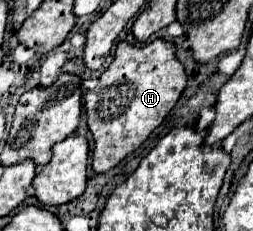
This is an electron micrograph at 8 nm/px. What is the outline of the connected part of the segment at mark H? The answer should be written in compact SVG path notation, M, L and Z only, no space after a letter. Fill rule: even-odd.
M153 39L143 47L117 43L111 65L99 77L99 85L85 93L87 127L93 135L93 171L105 173L133 153L163 123L167 113L179 101L187 77L175 57L175 45L165 39Z

